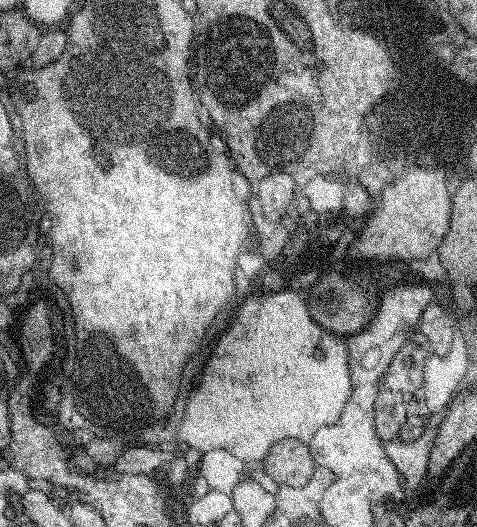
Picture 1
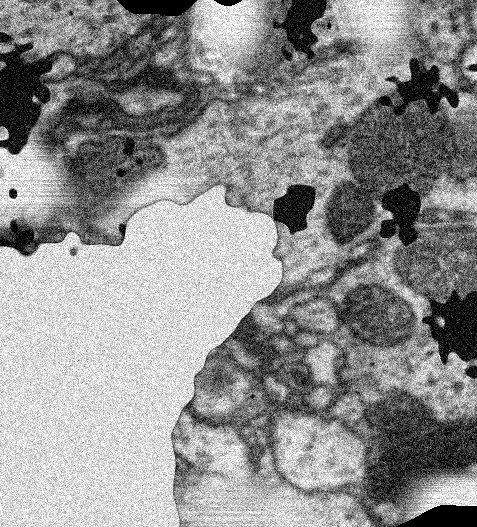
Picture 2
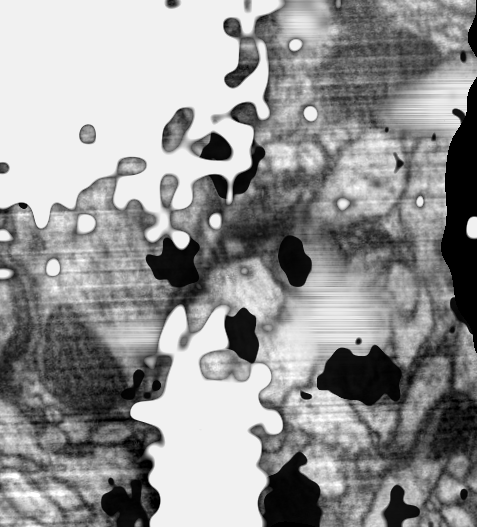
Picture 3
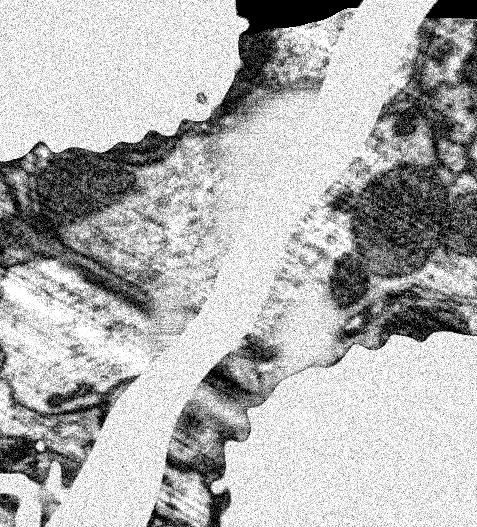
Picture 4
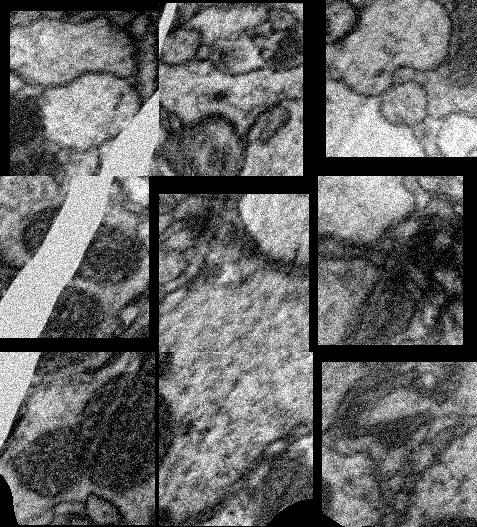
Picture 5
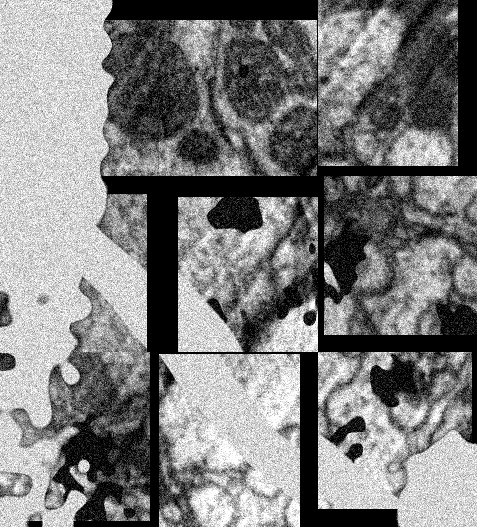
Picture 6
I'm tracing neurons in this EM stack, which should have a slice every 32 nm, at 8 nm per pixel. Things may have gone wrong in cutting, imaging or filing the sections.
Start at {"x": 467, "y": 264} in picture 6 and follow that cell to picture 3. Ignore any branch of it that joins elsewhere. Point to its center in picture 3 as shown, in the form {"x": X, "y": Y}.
{"x": 402, "y": 283}

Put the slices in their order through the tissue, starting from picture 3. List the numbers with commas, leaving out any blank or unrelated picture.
3, 1, 2, 4, 5, 6

